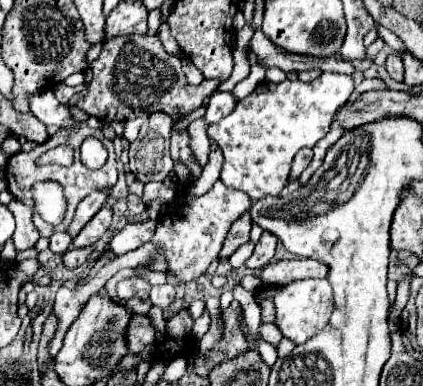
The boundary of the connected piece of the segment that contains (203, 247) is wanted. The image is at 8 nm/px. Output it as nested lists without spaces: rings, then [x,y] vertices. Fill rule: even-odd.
[[[187,130],[171,134],[171,158],[173,158],[175,164],[181,162],[183,166],[189,168],[189,180],[187,180],[189,188],[187,188],[187,194],[183,194],[183,186],[177,188],[177,194],[179,194],[177,214],[171,214],[171,216],[165,214],[165,216],[161,216],[151,242],[139,246],[137,250],[121,254],[115,260],[111,260],[109,264],[105,264],[99,270],[99,274],[89,284],[85,284],[79,292],[71,292],[71,288],[67,288],[67,286],[59,288],[55,304],[53,304],[53,312],[59,316],[59,328],[57,328],[57,334],[55,334],[53,342],[51,342],[51,356],[55,356],[57,350],[61,348],[61,336],[65,332],[65,328],[69,328],[71,322],[73,322],[73,318],[77,318],[77,312],[81,310],[81,306],[85,304],[85,300],[89,300],[89,294],[97,292],[97,288],[101,288],[121,268],[135,268],[137,264],[147,264],[147,262],[151,264],[151,262],[155,262],[155,256],[161,252],[165,256],[165,262],[167,262],[167,274],[179,278],[181,282],[197,280],[199,276],[203,276],[207,272],[209,264],[219,258],[221,246],[223,246],[225,236],[227,236],[229,228],[233,226],[233,222],[245,210],[249,210],[251,198],[247,194],[243,194],[241,190],[233,190],[233,188],[225,186],[221,180],[217,180],[213,184],[213,188],[207,194],[203,194],[203,196],[193,196],[189,192],[191,186],[195,184],[195,180],[201,176],[201,164],[193,156],[193,150],[189,146],[189,132]]]

